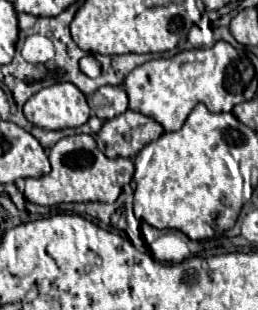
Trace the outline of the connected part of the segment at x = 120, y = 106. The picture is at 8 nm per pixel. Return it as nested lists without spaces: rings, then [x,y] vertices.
[[[101,86],[101,90],[91,94],[87,102],[89,102],[91,114],[101,120],[115,118],[127,110],[127,94],[119,86]]]

